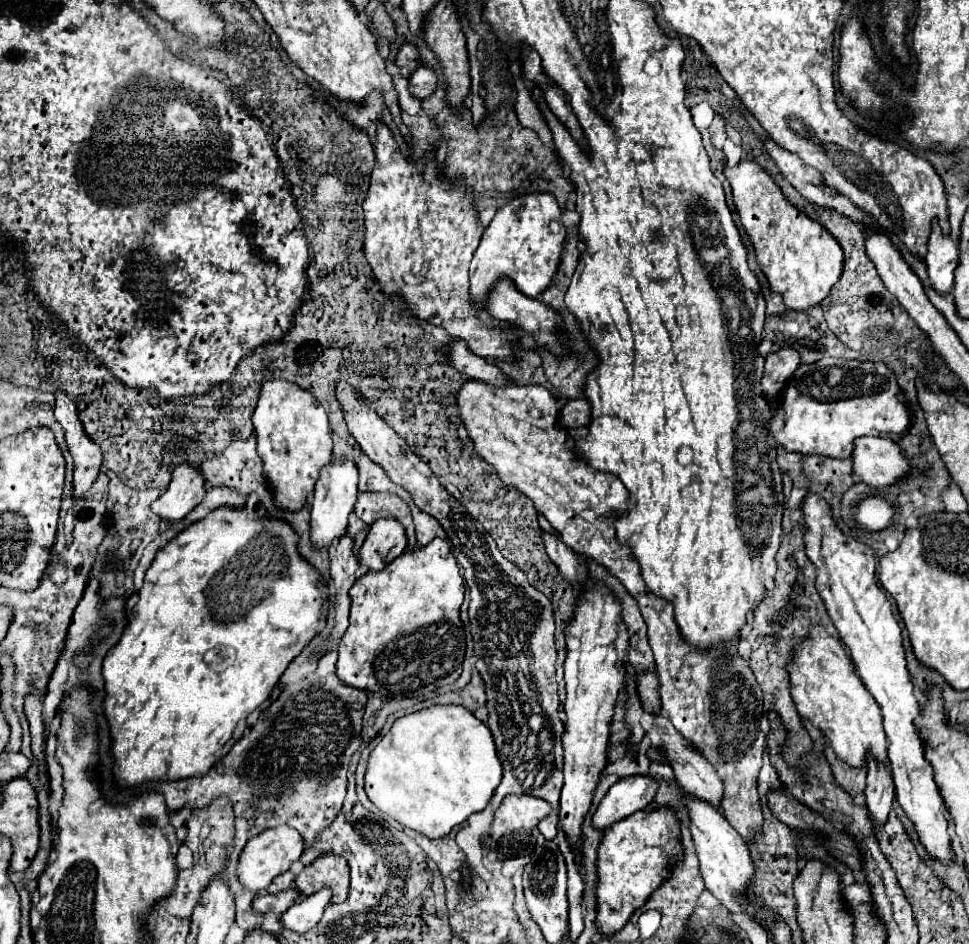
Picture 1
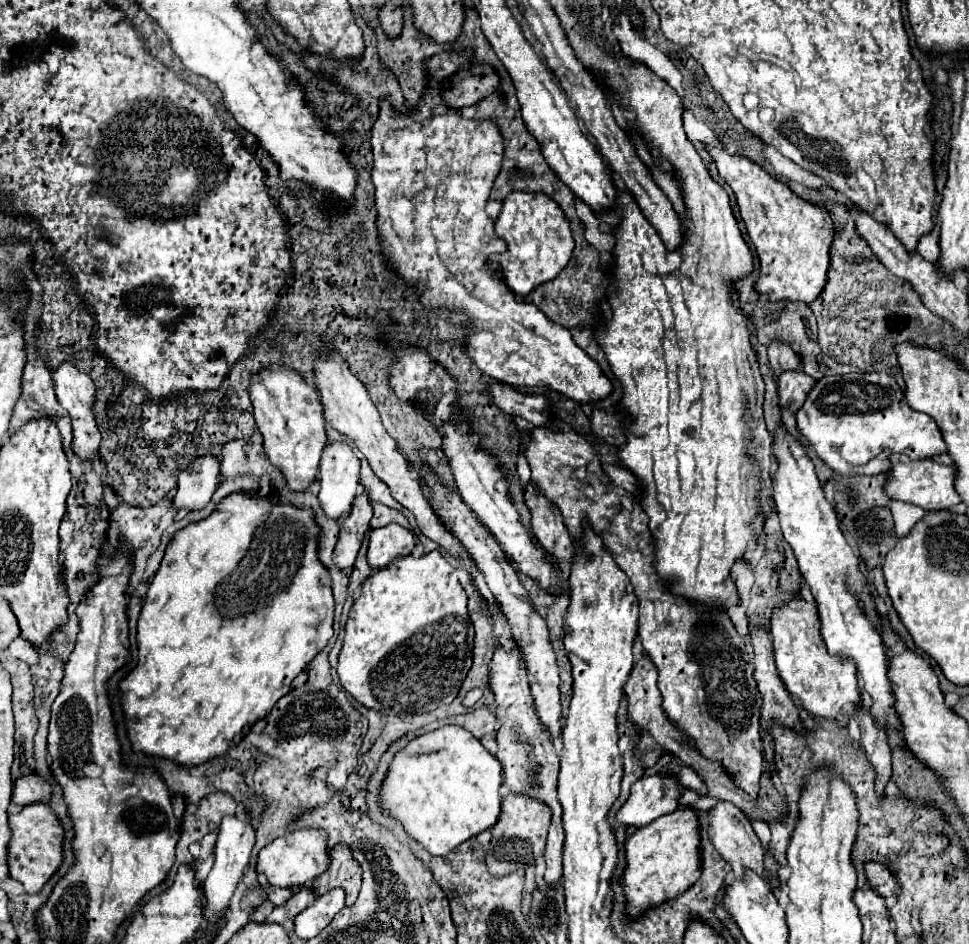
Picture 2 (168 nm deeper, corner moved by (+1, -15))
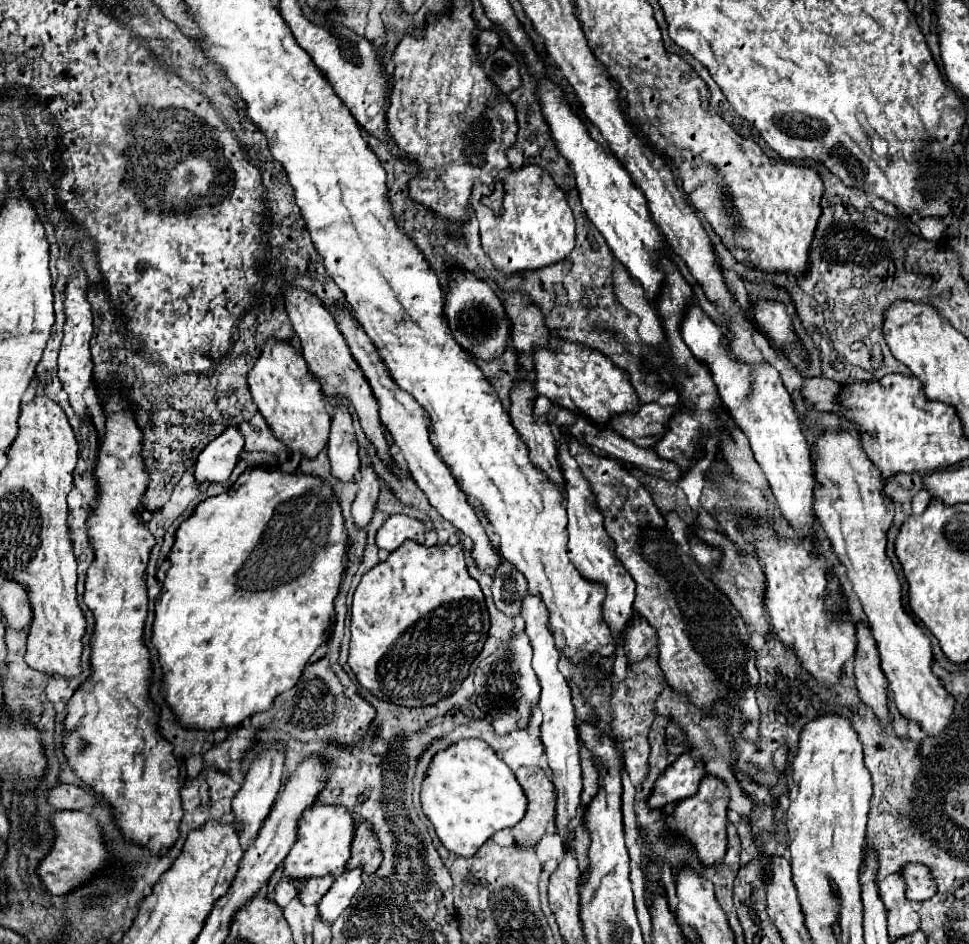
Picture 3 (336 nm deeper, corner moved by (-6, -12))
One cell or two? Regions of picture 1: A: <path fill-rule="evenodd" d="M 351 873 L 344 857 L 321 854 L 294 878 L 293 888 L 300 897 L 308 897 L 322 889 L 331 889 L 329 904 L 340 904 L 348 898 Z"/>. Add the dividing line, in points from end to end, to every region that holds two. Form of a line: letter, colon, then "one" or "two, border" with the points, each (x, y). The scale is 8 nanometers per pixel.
A: one

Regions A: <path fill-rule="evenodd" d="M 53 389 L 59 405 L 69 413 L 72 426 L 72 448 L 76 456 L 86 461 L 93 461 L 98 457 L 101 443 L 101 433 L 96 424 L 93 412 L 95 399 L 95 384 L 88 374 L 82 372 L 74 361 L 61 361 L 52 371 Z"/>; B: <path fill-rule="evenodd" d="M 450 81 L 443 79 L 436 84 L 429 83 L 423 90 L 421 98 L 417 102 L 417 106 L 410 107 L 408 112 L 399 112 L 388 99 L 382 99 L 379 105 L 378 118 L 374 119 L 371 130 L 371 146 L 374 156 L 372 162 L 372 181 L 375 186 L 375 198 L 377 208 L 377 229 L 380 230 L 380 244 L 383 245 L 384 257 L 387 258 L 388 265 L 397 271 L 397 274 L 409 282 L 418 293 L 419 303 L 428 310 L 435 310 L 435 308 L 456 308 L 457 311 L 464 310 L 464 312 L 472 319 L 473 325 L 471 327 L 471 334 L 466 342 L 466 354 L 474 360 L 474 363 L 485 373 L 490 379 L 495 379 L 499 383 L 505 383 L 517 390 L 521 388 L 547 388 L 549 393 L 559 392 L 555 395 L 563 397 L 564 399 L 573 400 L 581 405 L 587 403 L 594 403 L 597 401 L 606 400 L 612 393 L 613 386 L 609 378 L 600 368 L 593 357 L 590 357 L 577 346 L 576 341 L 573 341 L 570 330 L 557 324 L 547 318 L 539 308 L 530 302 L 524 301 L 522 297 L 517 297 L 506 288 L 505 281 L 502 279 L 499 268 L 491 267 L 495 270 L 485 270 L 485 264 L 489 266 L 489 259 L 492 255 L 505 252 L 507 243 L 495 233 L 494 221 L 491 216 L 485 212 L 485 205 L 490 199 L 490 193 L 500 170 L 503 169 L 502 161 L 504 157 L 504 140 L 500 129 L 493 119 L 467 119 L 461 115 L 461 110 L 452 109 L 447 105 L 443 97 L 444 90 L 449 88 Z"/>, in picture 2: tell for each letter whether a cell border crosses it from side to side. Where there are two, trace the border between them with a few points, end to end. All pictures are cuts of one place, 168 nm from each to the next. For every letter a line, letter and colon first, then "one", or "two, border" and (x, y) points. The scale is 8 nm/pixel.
A: one
B: one

